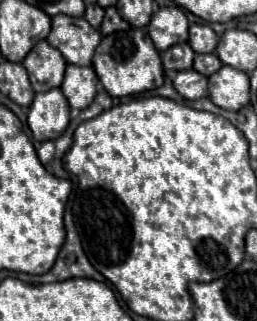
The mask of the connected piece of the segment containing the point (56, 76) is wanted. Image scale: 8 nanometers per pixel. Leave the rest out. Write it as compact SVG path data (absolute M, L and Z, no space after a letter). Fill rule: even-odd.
M48 41L36 43L36 47L32 47L32 51L26 55L22 65L28 71L30 83L36 93L60 87L66 71L64 57Z

